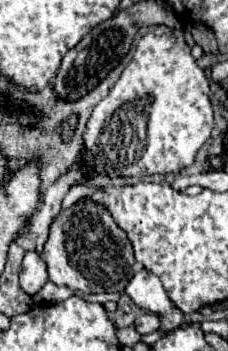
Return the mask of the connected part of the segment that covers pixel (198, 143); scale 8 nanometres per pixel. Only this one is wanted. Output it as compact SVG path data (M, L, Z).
M152 26L150 28L150 32L148 34L144 34L142 38L140 38L140 42L138 42L138 46L136 46L136 52L134 52L134 56L132 56L132 60L130 60L130 64L124 68L124 72L122 72L122 76L120 76L120 80L114 84L114 88L110 90L110 94L94 108L94 112L92 112L92 116L88 118L88 124L86 124L86 130L84 130L84 136L82 136L82 140L84 140L84 150L82 150L82 158L78 160L78 162L74 162L52 186L48 186L46 188L46 192L44 192L44 202L42 202L42 206L40 206L40 210L32 216L32 220L30 220L30 226L28 226L28 230L32 230L32 232L36 232L38 234L38 238L36 238L36 250L38 252L42 252L42 244L46 242L46 232L48 232L48 228L50 228L50 220L54 220L54 216L58 216L58 212L62 210L62 200L64 200L64 196L66 196L66 192L72 188L72 186L76 186L76 184L84 184L84 180L86 180L86 176L88 176L88 172L106 172L108 176L150 176L150 174L168 174L168 172L172 172L172 174L178 174L180 170L184 170L184 168L188 168L188 166L192 166L192 162L194 162L194 158L196 158L196 154L198 154L198 150L204 146L204 142L210 138L210 134L212 134L212 104L210 104L210 86L208 86L208 80L206 80L206 74L204 74L204 70L202 68L198 68L198 64L196 64L196 60L194 60L194 56L190 54L190 46L186 44L186 40L184 40L184 32L182 30L176 30L176 28L168 28L168 26Z

